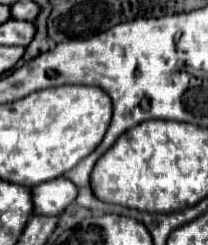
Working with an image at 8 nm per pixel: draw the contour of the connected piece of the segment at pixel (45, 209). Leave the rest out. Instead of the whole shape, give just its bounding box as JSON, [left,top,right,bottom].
[32,177,76,217]

